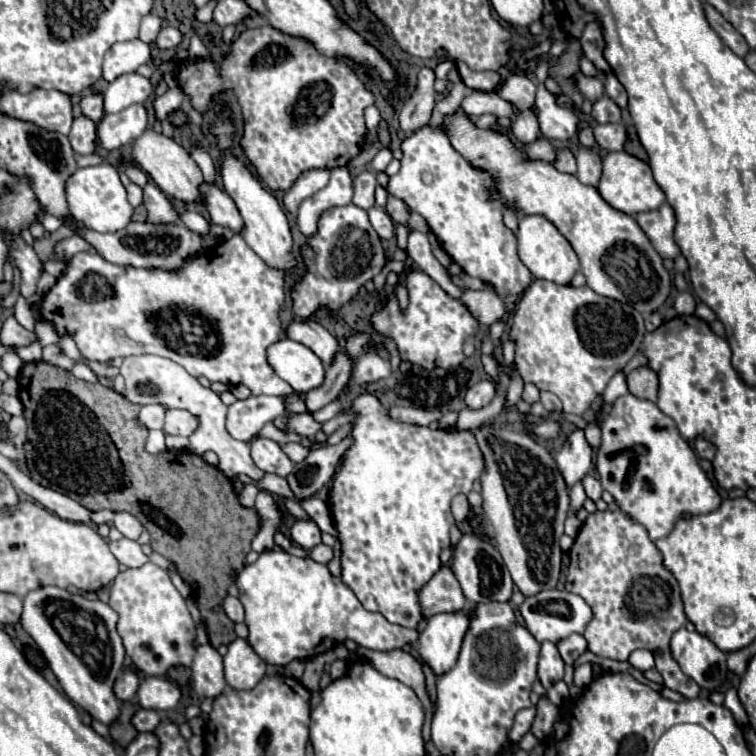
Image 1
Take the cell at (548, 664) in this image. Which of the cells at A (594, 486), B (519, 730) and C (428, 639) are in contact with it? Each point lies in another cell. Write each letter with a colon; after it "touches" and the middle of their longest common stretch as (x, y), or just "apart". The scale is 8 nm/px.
A: apart
B: apart
C: apart

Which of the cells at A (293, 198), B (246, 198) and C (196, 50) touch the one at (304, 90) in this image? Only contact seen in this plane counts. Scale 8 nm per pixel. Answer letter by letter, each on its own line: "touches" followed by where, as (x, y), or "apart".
A: touches (304, 172)
B: touches (262, 183)
C: touches (200, 57)

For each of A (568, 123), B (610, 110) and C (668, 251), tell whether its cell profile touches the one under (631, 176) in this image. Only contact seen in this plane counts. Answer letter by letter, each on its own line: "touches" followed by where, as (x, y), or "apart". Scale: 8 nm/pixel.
A: apart
B: apart
C: touches (651, 209)

